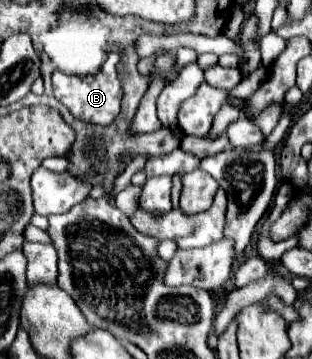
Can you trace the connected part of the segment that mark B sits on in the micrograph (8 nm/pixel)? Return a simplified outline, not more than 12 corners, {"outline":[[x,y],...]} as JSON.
{"outline":[[119,53],[93,77],[53,73],[53,93],[93,125],[121,111]]}

